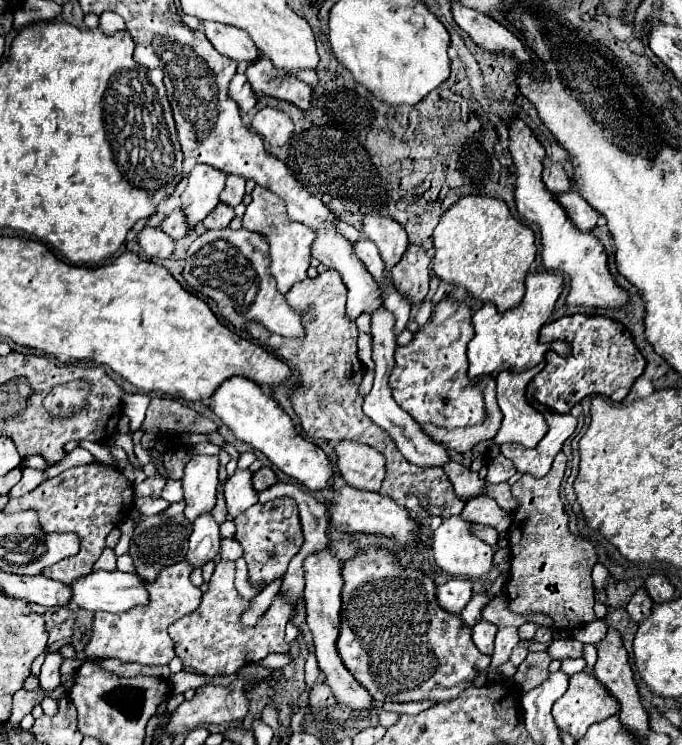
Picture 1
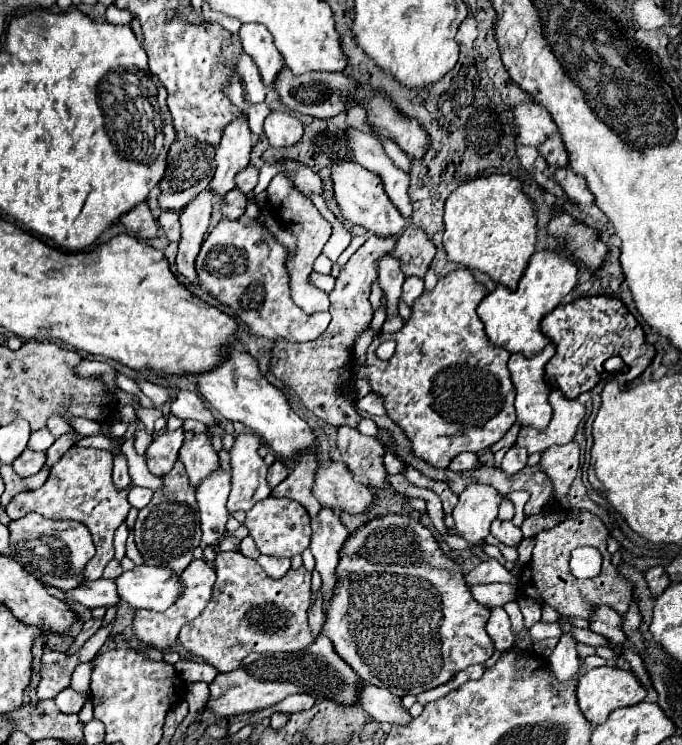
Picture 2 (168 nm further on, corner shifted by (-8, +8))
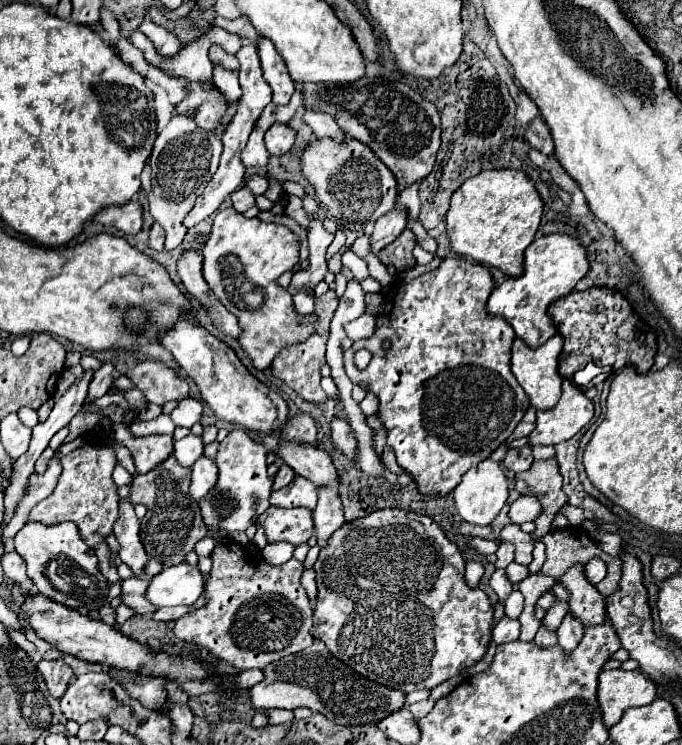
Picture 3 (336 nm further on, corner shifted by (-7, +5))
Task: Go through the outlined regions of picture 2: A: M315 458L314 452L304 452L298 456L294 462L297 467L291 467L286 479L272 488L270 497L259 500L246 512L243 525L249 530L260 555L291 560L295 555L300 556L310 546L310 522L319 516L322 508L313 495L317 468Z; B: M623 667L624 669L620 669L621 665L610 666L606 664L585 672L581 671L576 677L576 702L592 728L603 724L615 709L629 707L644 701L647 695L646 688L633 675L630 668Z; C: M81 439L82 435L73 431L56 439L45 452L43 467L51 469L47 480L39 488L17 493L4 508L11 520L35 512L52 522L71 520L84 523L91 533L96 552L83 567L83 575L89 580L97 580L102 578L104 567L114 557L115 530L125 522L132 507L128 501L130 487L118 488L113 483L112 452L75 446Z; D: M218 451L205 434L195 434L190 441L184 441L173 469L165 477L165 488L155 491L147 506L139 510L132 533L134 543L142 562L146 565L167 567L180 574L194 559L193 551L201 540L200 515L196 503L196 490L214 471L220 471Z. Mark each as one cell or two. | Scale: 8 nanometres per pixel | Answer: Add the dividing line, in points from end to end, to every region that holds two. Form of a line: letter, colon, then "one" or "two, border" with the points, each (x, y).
A: two, border (270, 496), (288, 496), (296, 500), (311, 519)
B: one
C: two, border (74, 445), (63, 456), (50, 468)
D: two, border (178, 457), (184, 467), (188, 481), (196, 489)

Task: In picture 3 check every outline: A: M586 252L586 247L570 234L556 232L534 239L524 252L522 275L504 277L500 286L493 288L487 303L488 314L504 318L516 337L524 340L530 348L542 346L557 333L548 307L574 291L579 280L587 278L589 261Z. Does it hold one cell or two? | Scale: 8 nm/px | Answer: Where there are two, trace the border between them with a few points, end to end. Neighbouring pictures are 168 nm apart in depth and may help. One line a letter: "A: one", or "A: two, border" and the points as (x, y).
A: one

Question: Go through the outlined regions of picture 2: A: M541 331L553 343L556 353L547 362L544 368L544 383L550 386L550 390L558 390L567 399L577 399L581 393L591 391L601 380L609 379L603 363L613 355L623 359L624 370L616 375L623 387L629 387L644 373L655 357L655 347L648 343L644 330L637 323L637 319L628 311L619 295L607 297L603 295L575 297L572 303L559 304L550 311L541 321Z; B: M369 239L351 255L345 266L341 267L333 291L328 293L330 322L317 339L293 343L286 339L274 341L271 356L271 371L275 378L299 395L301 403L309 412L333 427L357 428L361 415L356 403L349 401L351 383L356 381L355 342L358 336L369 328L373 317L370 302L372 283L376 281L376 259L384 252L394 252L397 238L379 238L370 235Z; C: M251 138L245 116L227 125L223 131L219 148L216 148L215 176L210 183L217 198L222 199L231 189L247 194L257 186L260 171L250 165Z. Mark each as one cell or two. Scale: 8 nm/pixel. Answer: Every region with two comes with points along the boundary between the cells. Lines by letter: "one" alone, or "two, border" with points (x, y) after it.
A: one
B: one
C: two, border (249, 164), (244, 166), (233, 177), (234, 188)

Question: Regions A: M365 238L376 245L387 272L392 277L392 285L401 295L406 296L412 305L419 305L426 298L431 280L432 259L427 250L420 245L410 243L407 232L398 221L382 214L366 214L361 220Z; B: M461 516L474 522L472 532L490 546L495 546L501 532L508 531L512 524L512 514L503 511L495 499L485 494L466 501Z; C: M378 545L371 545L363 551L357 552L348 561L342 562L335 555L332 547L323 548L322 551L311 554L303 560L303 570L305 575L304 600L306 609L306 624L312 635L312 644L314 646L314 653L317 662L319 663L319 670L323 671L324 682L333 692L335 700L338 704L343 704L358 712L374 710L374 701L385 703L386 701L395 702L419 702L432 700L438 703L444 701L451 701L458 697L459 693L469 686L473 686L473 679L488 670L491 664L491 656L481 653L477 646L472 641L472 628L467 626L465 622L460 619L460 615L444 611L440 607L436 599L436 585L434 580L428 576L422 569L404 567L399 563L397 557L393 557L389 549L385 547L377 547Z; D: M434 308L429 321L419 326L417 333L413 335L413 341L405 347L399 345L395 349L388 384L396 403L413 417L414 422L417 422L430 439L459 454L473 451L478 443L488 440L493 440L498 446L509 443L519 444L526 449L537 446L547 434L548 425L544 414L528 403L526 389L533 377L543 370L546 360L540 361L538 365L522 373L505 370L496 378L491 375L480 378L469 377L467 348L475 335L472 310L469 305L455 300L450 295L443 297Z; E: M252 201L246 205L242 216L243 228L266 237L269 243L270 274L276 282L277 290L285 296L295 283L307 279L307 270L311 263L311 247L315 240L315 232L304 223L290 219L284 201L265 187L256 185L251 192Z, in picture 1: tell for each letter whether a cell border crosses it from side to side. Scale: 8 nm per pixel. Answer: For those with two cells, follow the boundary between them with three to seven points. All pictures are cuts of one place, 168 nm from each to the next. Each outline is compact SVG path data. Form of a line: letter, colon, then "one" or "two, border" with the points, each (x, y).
A: two, border (410, 243), (400, 258), (390, 271)
B: two, border (474, 524), (481, 523), (491, 526), (499, 534)
C: two, border (342, 562), (341, 609), (335, 646), (342, 664), (374, 700)
D: two, border (495, 378), (495, 397), (502, 418), (498, 430), (492, 439)
E: one

